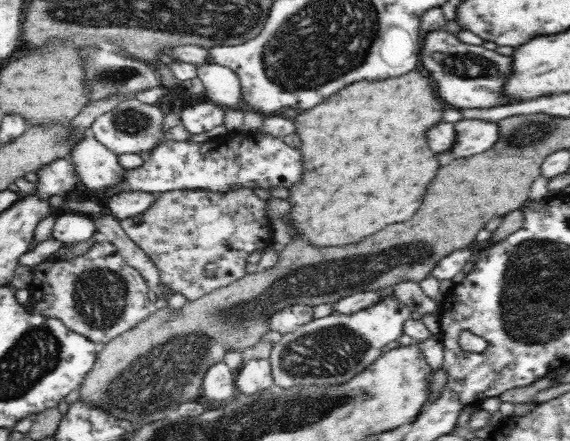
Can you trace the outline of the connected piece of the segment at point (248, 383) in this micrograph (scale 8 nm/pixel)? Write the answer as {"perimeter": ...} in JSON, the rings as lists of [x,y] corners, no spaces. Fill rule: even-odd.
{"perimeter":[[[248,359],[236,377],[240,393],[256,393],[275,384],[269,359]]]}

